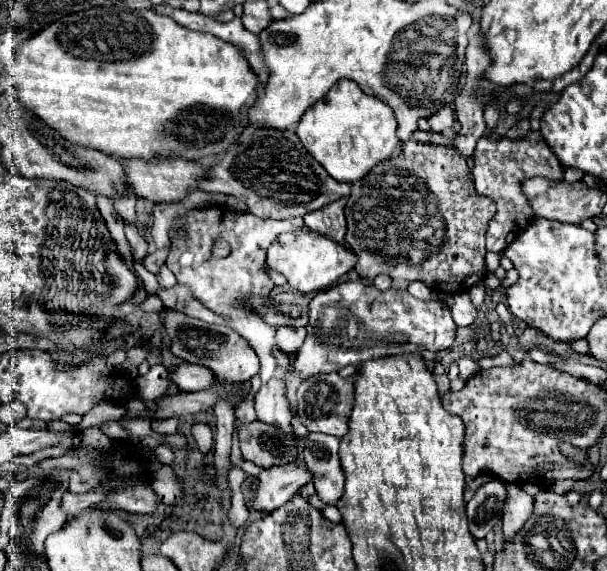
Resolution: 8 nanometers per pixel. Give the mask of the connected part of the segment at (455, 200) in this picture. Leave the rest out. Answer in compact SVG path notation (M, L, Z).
M411 138L403 143L402 149L400 149L400 153L396 157L390 157L388 161L382 161L380 165L376 165L376 169L372 169L372 173L368 173L368 177L352 183L352 193L348 197L348 203L346 203L344 211L346 211L346 221L348 221L346 243L352 247L352 251L358 257L358 263L356 263L354 269L362 279L372 281L376 275L386 273L386 275L392 277L392 289L406 291L412 281L422 281L428 289L432 289L436 293L448 293L448 291L468 289L470 283L466 283L468 279L464 279L464 277L478 277L476 281L480 281L480 277L484 279L484 275L486 275L486 259L484 257L486 257L488 249L484 245L484 233L488 229L488 221L496 215L496 203L490 197L476 193L470 169L466 165L466 159L460 157L460 153L456 153L454 147L452 149L446 147L446 145L436 145L434 147L432 143L420 143L420 141L414 141L414 138Z

